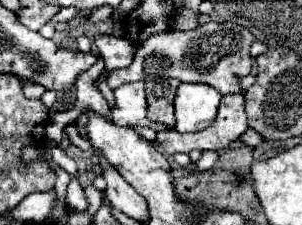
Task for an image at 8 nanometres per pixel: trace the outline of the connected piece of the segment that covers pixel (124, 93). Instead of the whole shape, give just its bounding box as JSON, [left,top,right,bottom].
[111,82,169,132]

